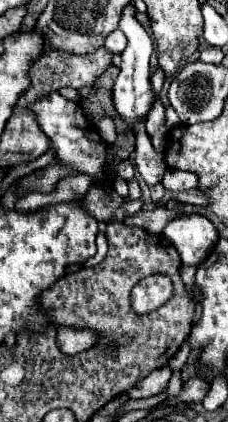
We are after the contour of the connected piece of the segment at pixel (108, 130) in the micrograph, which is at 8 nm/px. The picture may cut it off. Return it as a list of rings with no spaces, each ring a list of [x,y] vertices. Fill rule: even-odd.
[[[101,117],[97,123],[95,123],[95,129],[99,131],[99,135],[107,141],[107,143],[115,143],[117,139],[117,129],[115,129],[115,123],[111,117]]]

